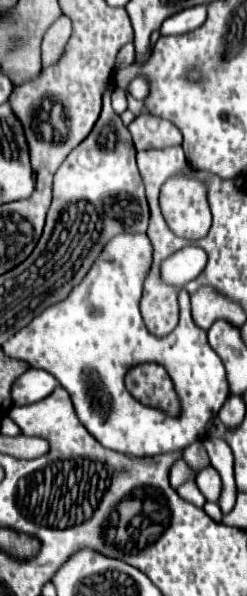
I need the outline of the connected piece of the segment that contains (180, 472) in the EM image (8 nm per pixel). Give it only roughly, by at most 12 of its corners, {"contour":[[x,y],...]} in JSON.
{"contour":[[181,459],[175,461],[169,479],[177,489],[179,481],[195,477]]}

